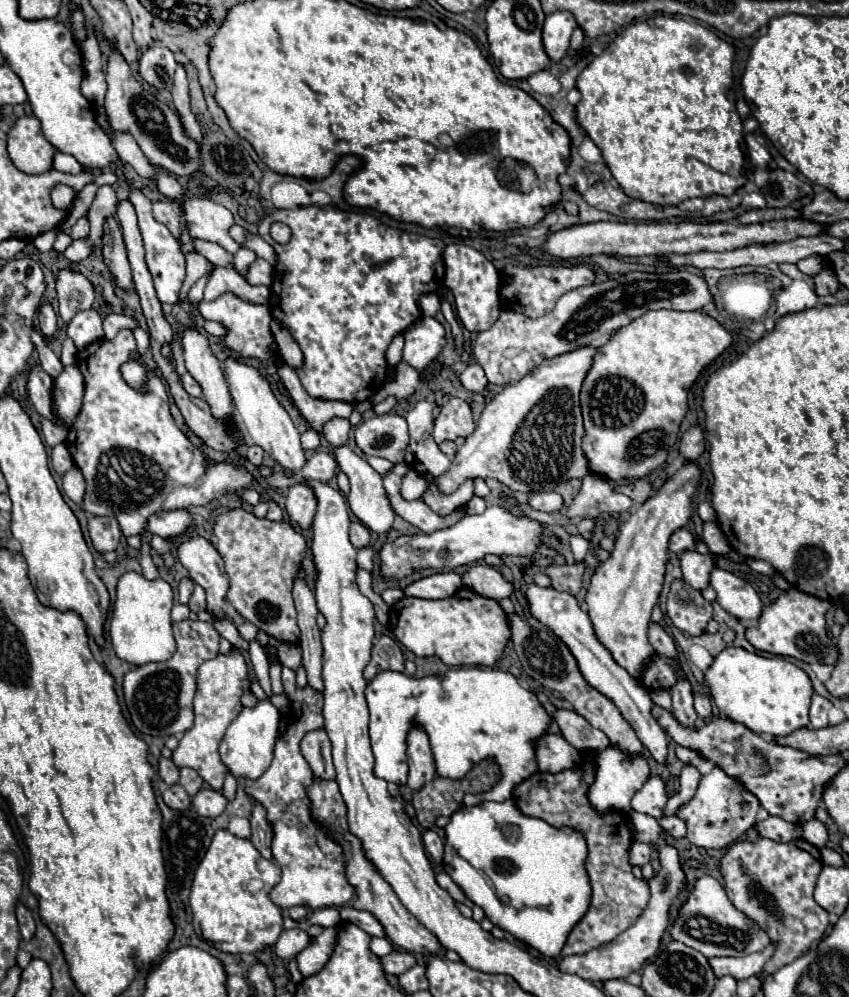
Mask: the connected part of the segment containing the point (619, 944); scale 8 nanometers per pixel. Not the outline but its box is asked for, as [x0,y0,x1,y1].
[558,811,686,981]

